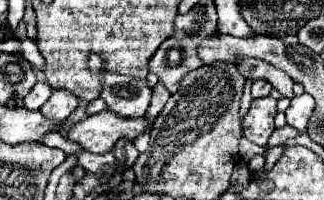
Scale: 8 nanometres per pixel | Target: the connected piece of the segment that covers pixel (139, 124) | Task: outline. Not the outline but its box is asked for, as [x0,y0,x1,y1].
[68,111,148,153]

